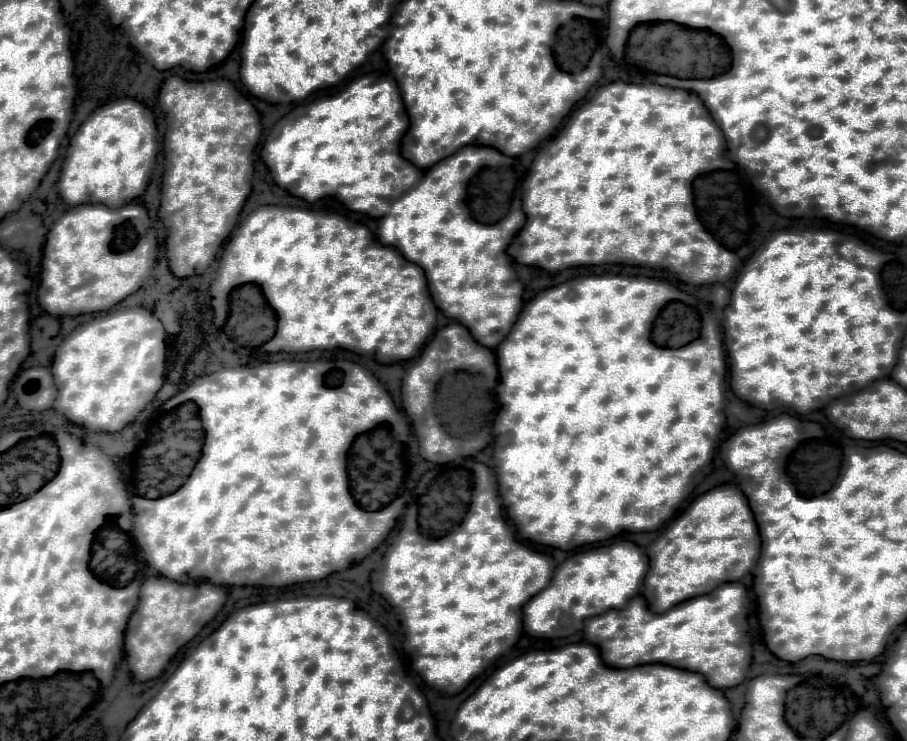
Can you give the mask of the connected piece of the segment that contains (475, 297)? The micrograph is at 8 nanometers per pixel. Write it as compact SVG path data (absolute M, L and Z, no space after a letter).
M468 145L468 147L460 149L458 153L454 153L452 157L448 157L448 159L440 161L438 165L430 167L430 169L426 171L424 179L422 179L414 189L406 191L402 197L394 199L394 201L388 205L386 215L384 215L382 221L380 221L378 241L380 241L382 245L386 245L386 247L396 249L396 251L398 251L402 257L406 257L408 261L420 265L420 267L424 269L424 273L426 273L428 291L430 291L434 303L438 305L438 309L440 309L448 319L454 319L456 323L464 325L464 327L472 333L472 337L474 337L482 347L488 347L488 349L496 349L496 347L500 345L500 341L508 335L510 327L514 325L514 321L516 321L516 317L518 317L518 311L520 311L520 307L522 307L522 291L524 291L524 289L522 289L520 281L516 279L516 273L514 273L514 269L512 269L512 265L510 265L512 261L510 261L510 257L506 255L506 247L508 247L508 243L512 241L512 237L522 229L522 225L524 225L524 221L526 221L526 215L522 213L522 201L520 201L520 197L522 197L522 187L520 187L520 183L522 183L522 175L524 175L524 173L526 173L526 167L522 167L520 159L506 157L506 155L502 155L500 151L492 149L492 147L472 147L472 145Z

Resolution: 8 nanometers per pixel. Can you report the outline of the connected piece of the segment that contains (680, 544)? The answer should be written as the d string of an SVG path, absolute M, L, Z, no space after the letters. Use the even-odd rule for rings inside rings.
M728 483L696 497L648 549L650 569L644 579L644 599L652 611L666 613L670 607L700 597L714 583L734 583L750 573L760 553L758 527L738 485Z

